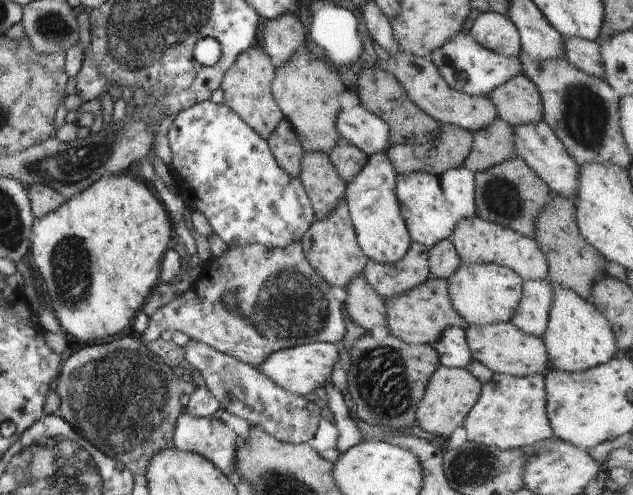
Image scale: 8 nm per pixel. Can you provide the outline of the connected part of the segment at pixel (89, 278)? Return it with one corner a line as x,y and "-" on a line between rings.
121,174
121,176
107,175
91,184
86,190
75,194
73,197
65,200
55,211
48,213
42,218
36,219
32,225
30,233
30,250
33,255
33,262
39,269
39,274
43,276
49,296
52,300
52,308
55,310
55,317
59,321
64,334
71,341
85,344
94,344
96,342
106,342
116,336
131,332
131,323
137,312
141,310
143,305
149,300
151,292
160,283
160,264
167,252
167,244
171,242
171,234
173,234
174,224
164,202
158,197
153,187
147,182
143,184
139,178
135,178
133,174

